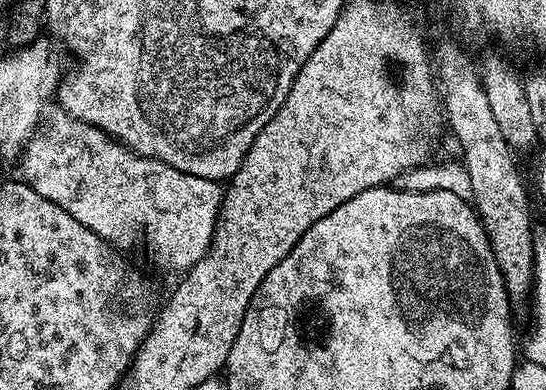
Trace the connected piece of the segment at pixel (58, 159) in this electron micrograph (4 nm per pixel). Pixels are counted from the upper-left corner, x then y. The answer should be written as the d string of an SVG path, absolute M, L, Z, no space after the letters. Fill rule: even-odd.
M59 112L39 127L23 153L18 158L19 177L27 182L38 196L46 196L58 204L78 224L86 224L99 238L127 252L136 242L139 234L144 234L150 249L156 253L156 262L160 266L169 266L172 270L186 272L198 260L206 256L212 245L212 234L216 230L216 218L220 215L220 202L224 199L224 190L220 182L211 182L202 176L190 176L170 168L170 164L159 162L157 158L144 158L135 154L122 142L103 134L97 126L84 122L67 112Z

